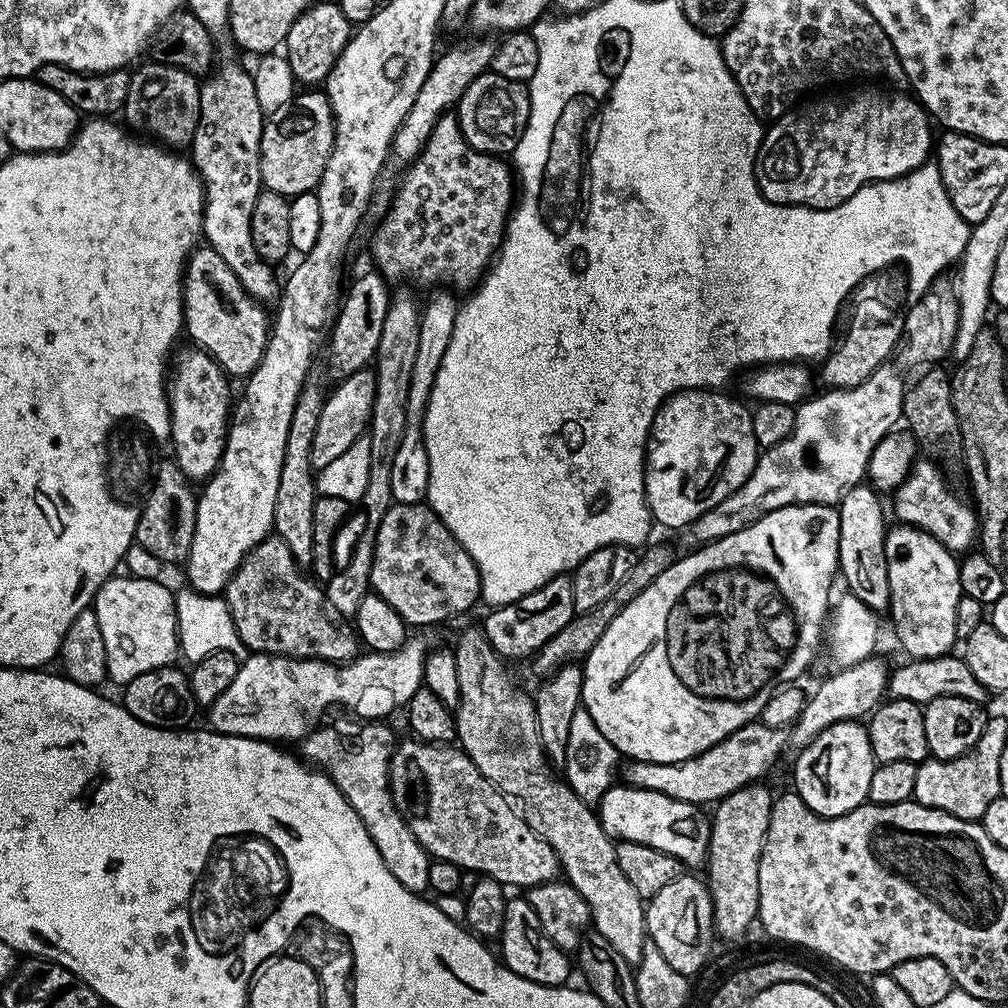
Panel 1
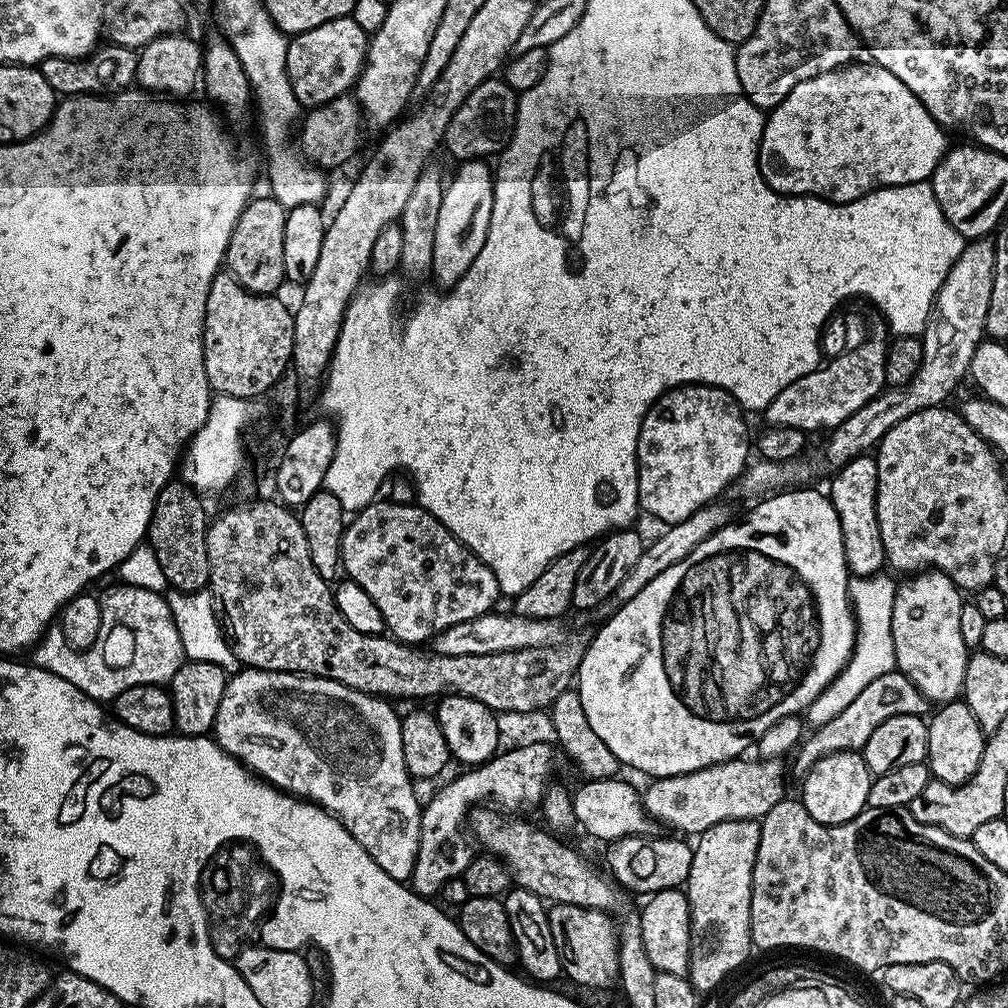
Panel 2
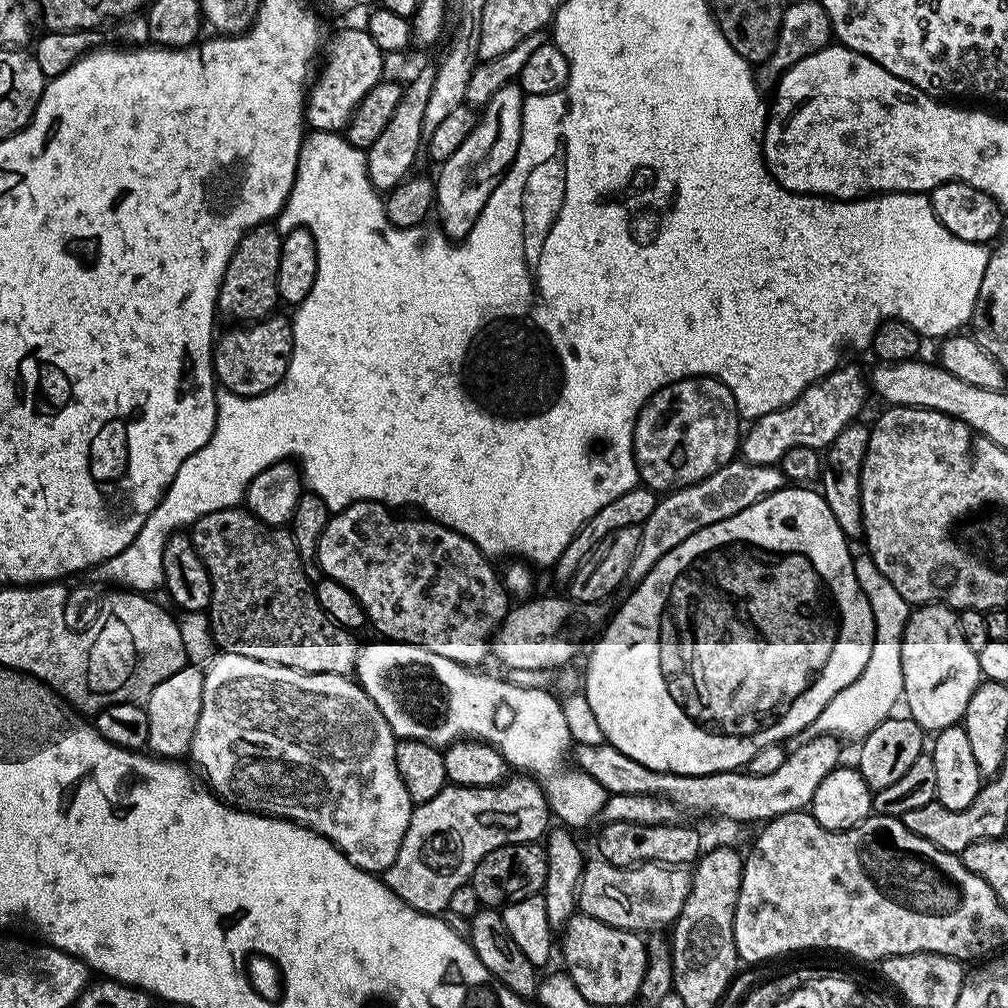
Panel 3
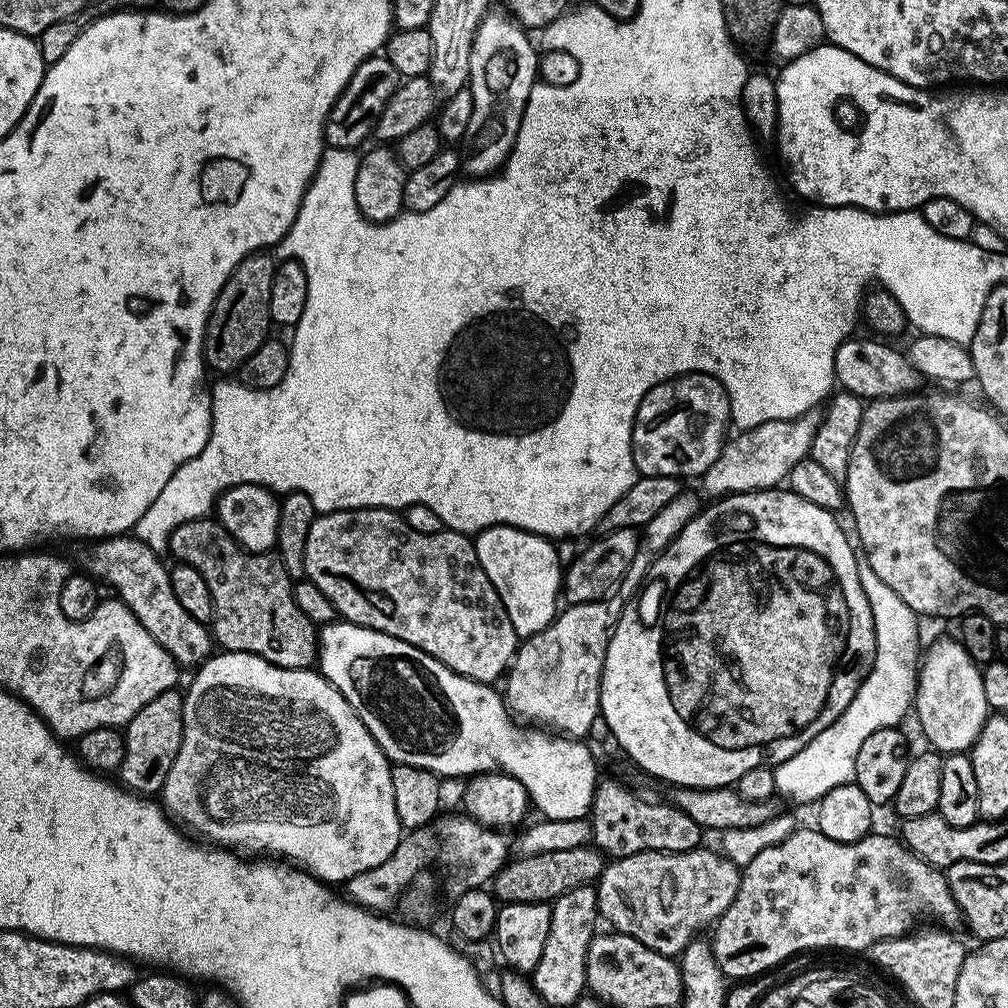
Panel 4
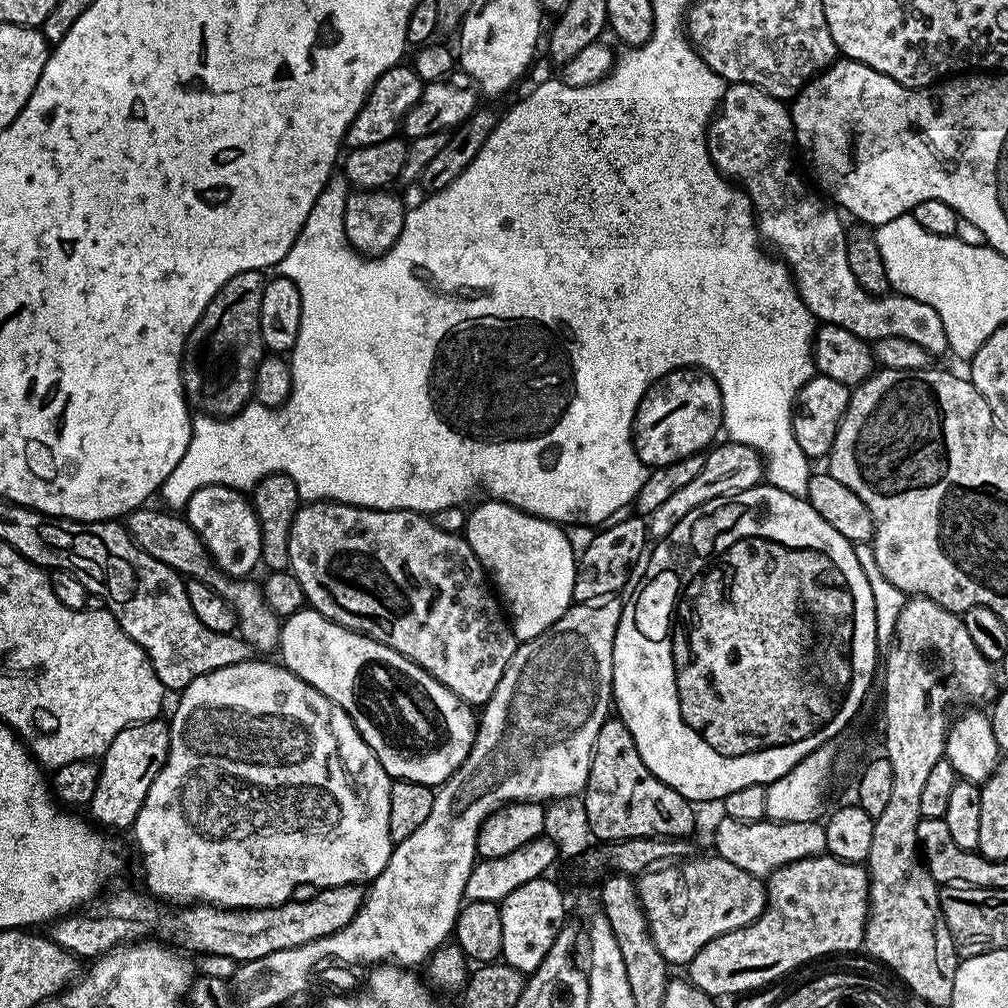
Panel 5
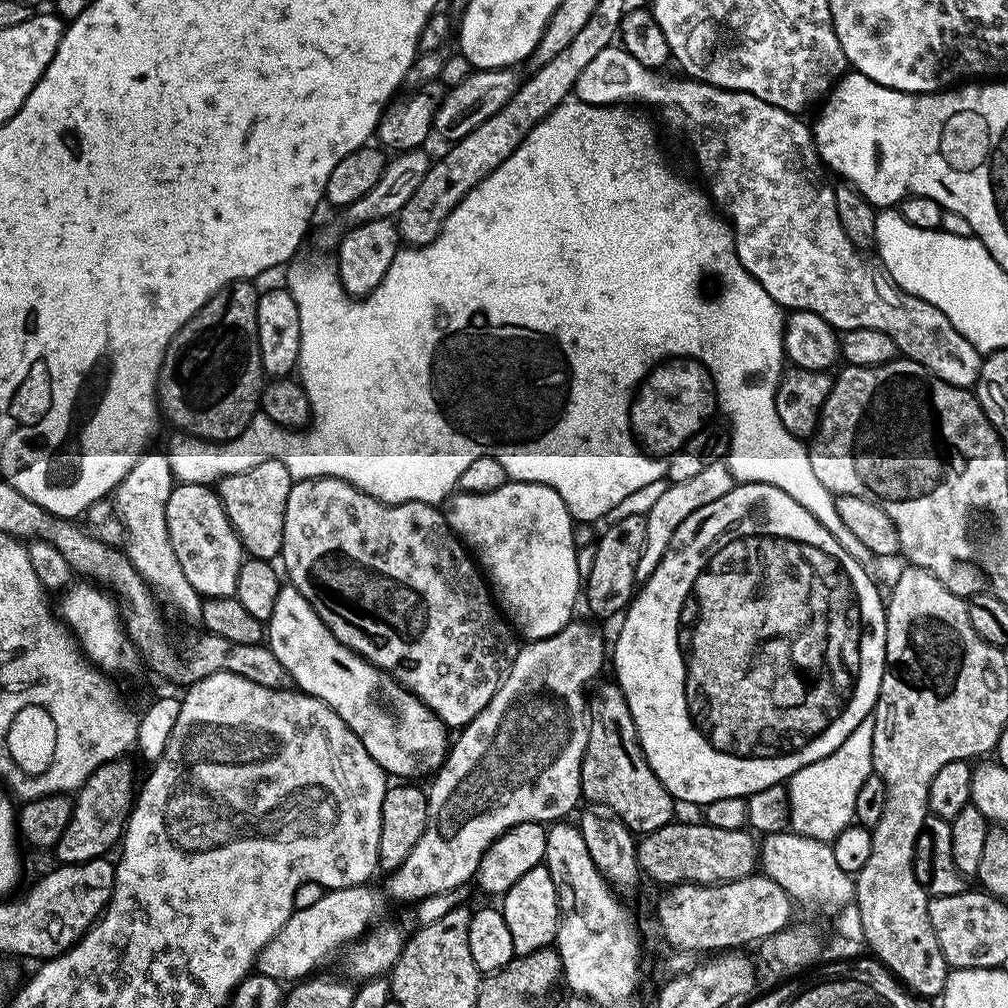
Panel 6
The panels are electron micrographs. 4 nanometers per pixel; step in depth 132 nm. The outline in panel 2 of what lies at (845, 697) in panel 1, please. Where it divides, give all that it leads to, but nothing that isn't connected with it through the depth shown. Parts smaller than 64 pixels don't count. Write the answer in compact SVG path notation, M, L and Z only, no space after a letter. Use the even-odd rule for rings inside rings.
M736 757L726 763L712 764L709 768L700 771L688 772L686 775L674 775L657 777L653 779L646 790L643 789L641 802L645 815L653 821L657 820L672 828L673 831L686 836L699 836L718 822L732 820L763 819L774 806L778 806L780 800L785 799L784 792L784 763L783 759L756 759Z

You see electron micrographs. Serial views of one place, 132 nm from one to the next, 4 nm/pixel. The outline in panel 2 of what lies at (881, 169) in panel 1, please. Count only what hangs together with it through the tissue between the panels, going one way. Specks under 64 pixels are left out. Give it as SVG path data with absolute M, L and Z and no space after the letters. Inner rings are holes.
M875 62L860 63L798 82L784 101L767 113L760 139L760 173L775 192L783 196L819 196L833 204L848 204L877 188L897 188L931 177L950 147L945 129L890 70Z

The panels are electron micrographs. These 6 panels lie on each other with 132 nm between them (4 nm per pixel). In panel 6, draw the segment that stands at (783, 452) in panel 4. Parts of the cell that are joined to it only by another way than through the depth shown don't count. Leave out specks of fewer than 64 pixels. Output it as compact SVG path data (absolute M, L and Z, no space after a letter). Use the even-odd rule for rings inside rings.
M724 460L710 462L710 466L703 468L694 478L689 478L686 482L677 484L669 483L667 490L659 496L658 502L651 506L647 515L644 516L646 522L646 546L642 550L642 558L638 558L638 570L636 571L637 581L643 582L654 574L658 562L662 562L662 554L670 546L670 538L674 538L674 530L694 514L694 510L702 510L706 502L718 502L722 494L730 494L734 487L732 472L728 469Z

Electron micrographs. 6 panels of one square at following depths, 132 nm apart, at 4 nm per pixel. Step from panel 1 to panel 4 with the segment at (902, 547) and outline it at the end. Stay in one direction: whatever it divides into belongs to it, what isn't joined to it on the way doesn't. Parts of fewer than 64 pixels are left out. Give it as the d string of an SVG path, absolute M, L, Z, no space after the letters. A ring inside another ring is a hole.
M959 639L936 640L929 646L928 653L923 653L916 682L914 716L920 719L929 747L942 754L962 754L972 748L990 715L983 681L981 665L970 658Z

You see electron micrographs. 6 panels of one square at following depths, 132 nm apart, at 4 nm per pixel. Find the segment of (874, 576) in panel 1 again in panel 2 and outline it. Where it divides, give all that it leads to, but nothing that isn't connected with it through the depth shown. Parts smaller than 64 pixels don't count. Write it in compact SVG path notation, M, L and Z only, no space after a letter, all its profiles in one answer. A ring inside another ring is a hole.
M872 454L853 456L840 468L835 469L830 499L842 526L842 546L846 566L852 576L873 576L885 567L882 550L882 533L878 531L876 491L878 490L878 466Z

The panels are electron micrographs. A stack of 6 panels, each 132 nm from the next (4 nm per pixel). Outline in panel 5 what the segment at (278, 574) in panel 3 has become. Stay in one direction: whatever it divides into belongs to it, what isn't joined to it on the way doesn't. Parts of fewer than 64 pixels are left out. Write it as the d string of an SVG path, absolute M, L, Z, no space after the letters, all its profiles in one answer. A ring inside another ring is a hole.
M153 506L135 508L126 517L126 527L132 540L150 558L158 558L158 562L166 562L174 571L181 576L193 580L200 580L203 584L208 584L224 599L230 607L236 611L236 623L238 625L238 635L245 644L250 645L257 653L268 654L280 643L281 621L276 617L268 605L264 603L264 593L255 584L252 578L229 578L212 563L212 557L204 548L202 538L191 528L183 515L173 514L171 511L163 510L159 512Z

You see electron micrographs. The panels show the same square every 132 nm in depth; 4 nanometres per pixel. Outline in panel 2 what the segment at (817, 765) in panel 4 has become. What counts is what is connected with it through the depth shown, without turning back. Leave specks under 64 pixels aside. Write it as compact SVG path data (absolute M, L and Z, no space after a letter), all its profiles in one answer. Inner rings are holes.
M879 572L873 576L852 576L848 582L849 600L853 607L853 616L856 622L855 646L848 664L822 695L810 704L804 711L805 727L807 729L820 728L835 714L841 713L846 706L854 702L859 691L874 682L881 674L886 674L896 668L896 655L893 642L893 608L894 594L896 593L895 579L884 576Z

